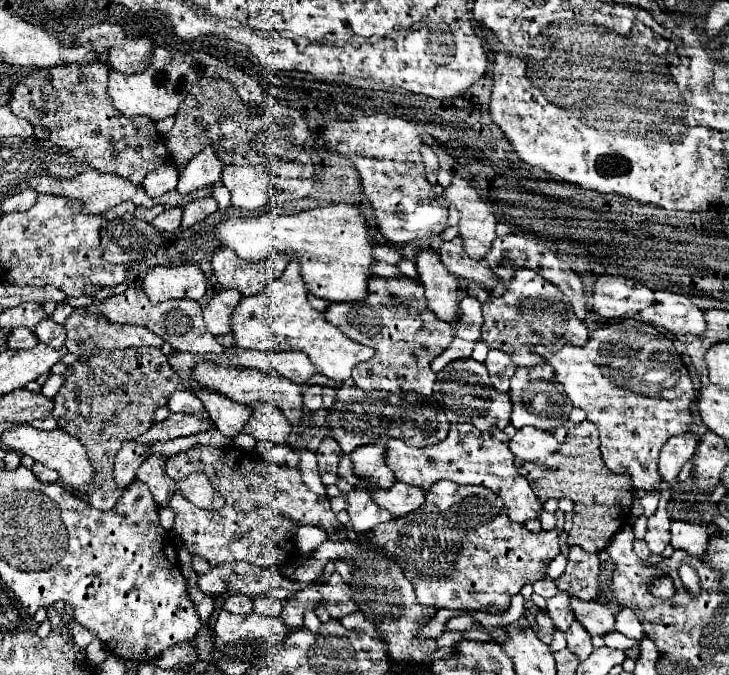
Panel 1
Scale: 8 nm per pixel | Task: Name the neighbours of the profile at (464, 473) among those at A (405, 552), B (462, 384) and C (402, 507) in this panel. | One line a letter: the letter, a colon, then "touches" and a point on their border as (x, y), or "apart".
A: touches (486, 488)
B: touches (476, 427)
C: touches (412, 484)

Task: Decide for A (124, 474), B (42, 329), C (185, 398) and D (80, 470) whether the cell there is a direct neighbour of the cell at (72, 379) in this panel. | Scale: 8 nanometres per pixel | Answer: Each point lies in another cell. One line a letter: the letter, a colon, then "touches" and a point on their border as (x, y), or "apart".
A: touches (113, 464)
B: apart
C: touches (172, 394)
D: touches (86, 454)

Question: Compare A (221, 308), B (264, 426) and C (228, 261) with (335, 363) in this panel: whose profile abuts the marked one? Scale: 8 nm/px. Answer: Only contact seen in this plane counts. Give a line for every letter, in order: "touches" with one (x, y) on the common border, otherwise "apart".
A: touches (232, 314)
B: apart
C: touches (269, 282)

